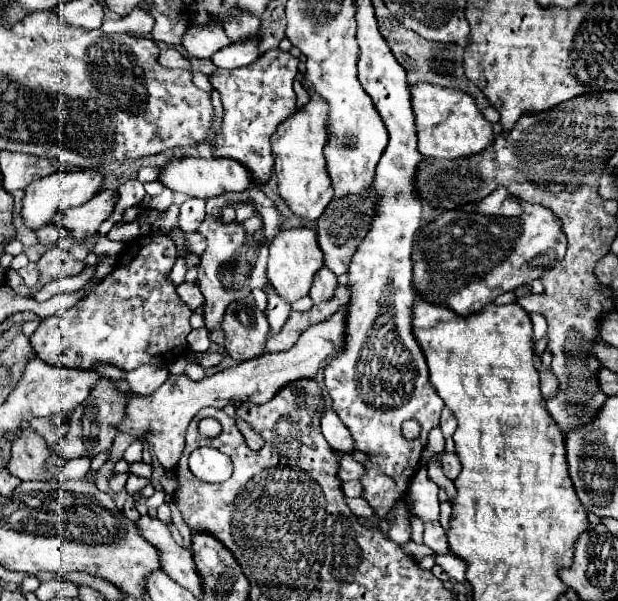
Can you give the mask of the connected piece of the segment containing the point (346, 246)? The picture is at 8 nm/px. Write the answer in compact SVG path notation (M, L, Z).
M349 195L349 197L341 197L341 199L333 199L329 203L329 207L325 209L325 213L319 217L317 221L317 233L319 233L319 243L321 243L321 251L325 255L325 265L335 273L335 275L343 275L349 269L351 257L357 249L357 245L363 241L367 229L369 229L369 221L373 217L375 211L375 197L369 195L367 199Z

